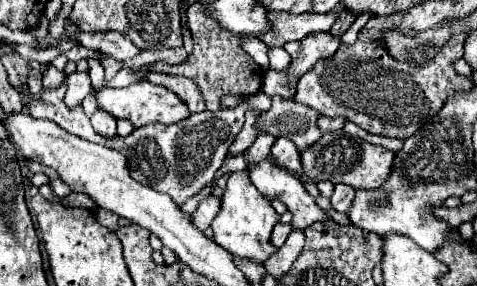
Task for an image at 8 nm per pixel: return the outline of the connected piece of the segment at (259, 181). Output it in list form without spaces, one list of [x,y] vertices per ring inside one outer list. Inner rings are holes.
[[[263,159],[259,163],[253,163],[249,167],[251,173],[251,183],[259,189],[261,195],[267,199],[279,199],[287,205],[287,209],[293,215],[291,227],[301,231],[309,227],[311,223],[325,221],[329,219],[323,209],[319,209],[313,201],[313,197],[305,191],[303,183],[289,173],[287,169],[279,167],[271,159]]]

